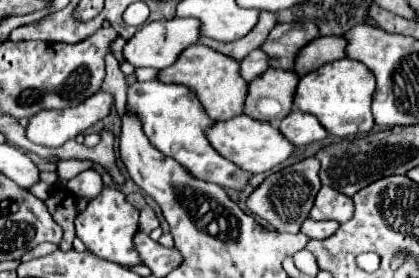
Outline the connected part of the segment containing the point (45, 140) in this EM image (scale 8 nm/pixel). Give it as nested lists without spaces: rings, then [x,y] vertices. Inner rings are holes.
[[[97,91],[97,95],[87,97],[77,107],[61,111],[39,111],[35,117],[29,119],[27,137],[33,143],[45,147],[59,147],[95,125],[97,121],[105,119],[111,113],[111,107],[113,95]]]

